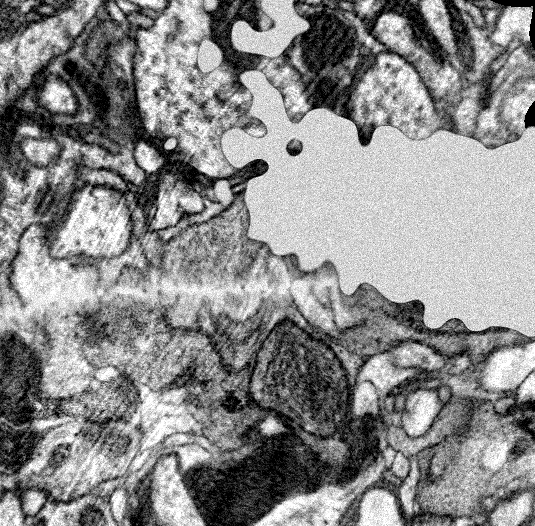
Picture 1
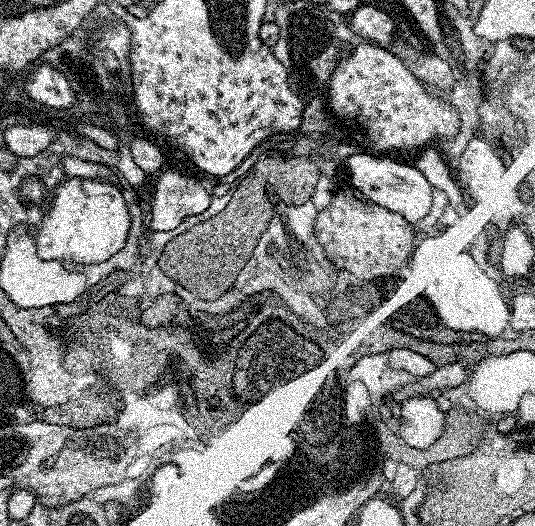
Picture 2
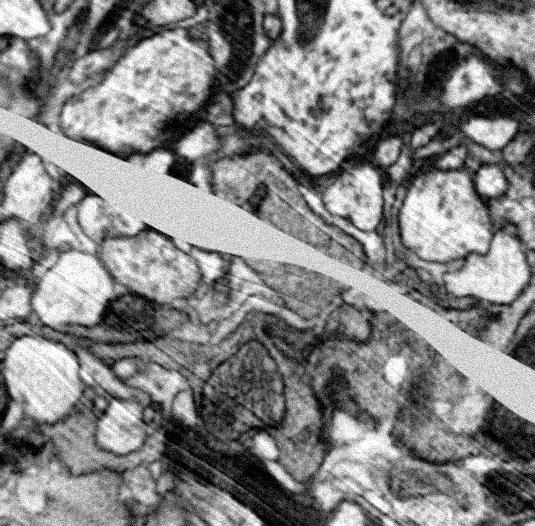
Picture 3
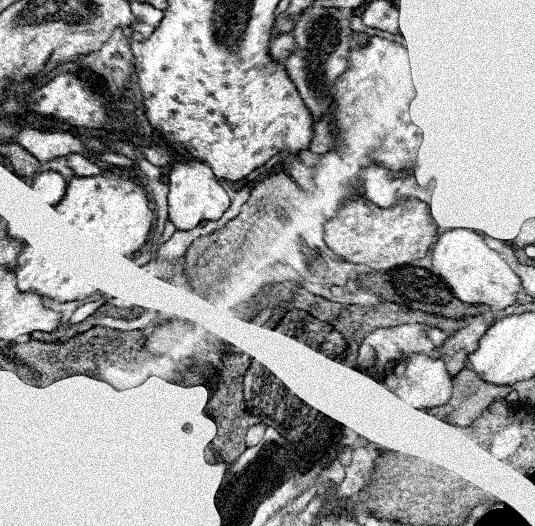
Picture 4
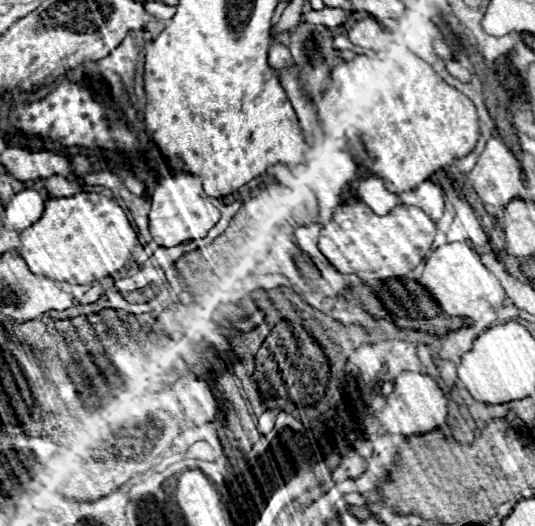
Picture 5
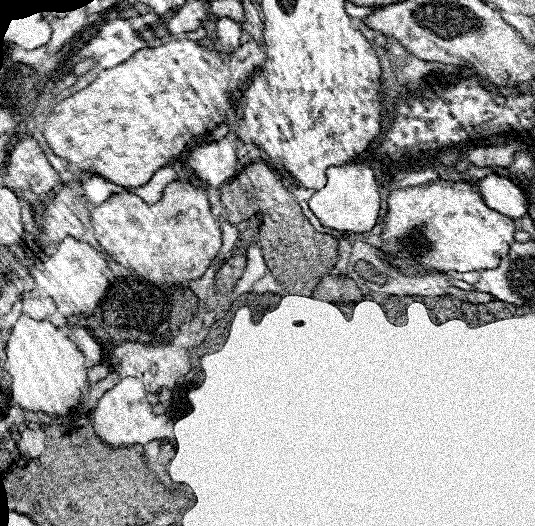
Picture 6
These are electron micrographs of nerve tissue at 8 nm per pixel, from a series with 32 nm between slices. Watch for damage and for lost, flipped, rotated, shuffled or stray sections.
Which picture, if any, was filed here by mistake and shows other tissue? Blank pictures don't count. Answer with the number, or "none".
none

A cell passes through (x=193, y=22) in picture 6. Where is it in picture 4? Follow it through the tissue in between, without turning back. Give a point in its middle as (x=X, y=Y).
(x=382, y=14)

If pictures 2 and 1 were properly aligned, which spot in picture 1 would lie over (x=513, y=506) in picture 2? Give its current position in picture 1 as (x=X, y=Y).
(x=495, y=486)

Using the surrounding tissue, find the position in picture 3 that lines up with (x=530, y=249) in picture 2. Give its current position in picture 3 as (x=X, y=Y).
(x=0, y=246)

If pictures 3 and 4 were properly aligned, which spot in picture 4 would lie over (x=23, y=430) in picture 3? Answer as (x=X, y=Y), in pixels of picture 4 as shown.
(x=525, y=388)

